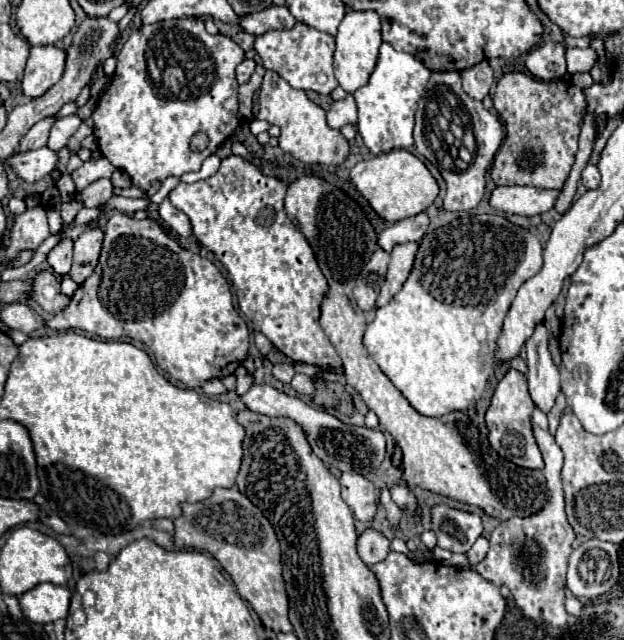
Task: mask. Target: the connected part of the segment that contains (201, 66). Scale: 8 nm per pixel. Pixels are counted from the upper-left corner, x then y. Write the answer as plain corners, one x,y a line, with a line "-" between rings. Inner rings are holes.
178,18
142,26
118,48
116,58
118,66
112,82
92,114
94,136
98,138
100,154
108,158
114,168
124,170
132,178
134,186
148,190
156,180
164,182
168,176
180,178
184,172
198,172
204,158
214,154
240,124
234,70
244,60
244,50
228,36
208,34
200,18
-
200,130
208,134
210,142
204,152
194,154
188,142
190,136

